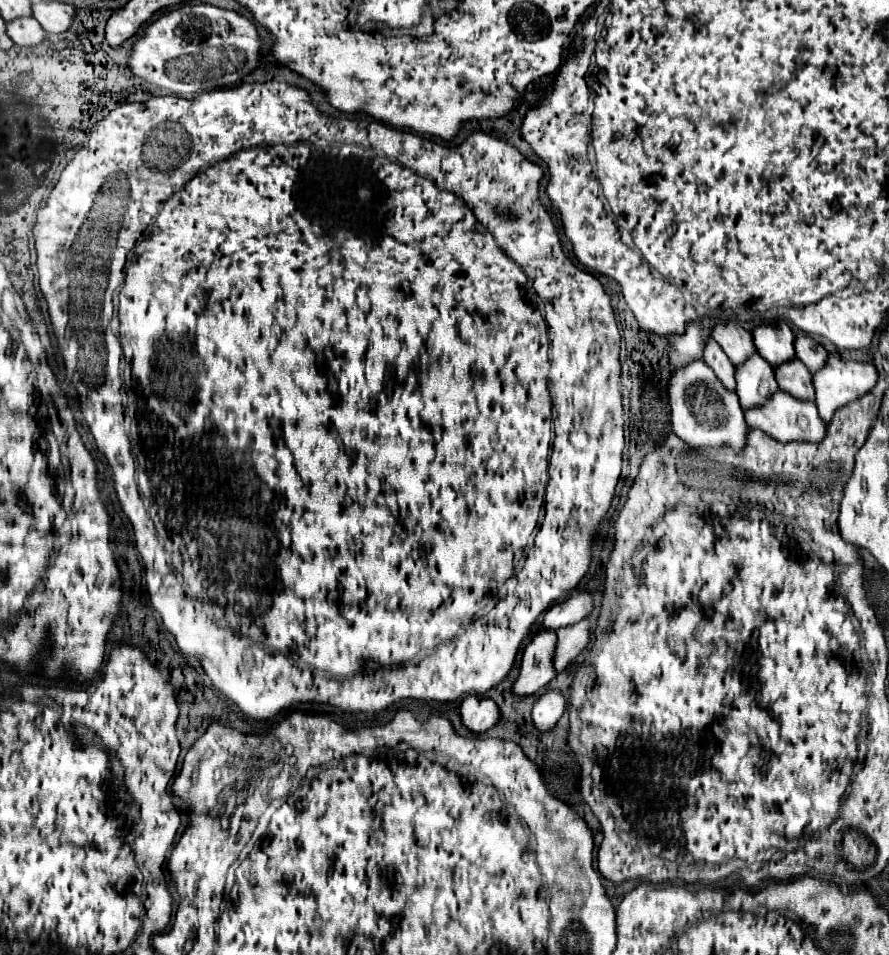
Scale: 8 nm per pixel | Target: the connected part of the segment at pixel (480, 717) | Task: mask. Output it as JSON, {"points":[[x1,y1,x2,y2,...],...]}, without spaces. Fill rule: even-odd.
{"points":[[466,697,460,703,460,717,466,729,470,729,472,733,484,733,498,723,500,713,496,703,490,699]]}

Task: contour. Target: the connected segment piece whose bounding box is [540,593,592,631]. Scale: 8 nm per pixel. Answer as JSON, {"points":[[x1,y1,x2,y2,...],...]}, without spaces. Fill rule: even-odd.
{"points":[[574,593,564,603,554,605,542,619,540,627,548,631,556,631,560,627,568,627,572,623,582,621,592,609,592,595,590,593]]}

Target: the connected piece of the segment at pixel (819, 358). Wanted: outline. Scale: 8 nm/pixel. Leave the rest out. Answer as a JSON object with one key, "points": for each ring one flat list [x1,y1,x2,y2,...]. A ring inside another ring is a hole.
{"points":[[796,335,794,339,794,347,796,347,796,359,800,359,808,371,818,371,820,367,824,367,826,359,828,359,828,351,820,345,814,343,814,339,806,337,806,335]]}

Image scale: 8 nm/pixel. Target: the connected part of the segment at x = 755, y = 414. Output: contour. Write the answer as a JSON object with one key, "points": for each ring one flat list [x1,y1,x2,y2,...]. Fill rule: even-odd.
{"points":[[776,391,776,395,772,395,772,399,768,399,768,403,762,403,760,407,752,407,752,409,744,411,744,419,746,419,748,427,752,427,752,429,758,427,766,435,780,439,782,443,788,443,788,441,820,443,826,435,826,423,818,417,816,405,810,401,794,399,792,395,786,395,784,391]]}

